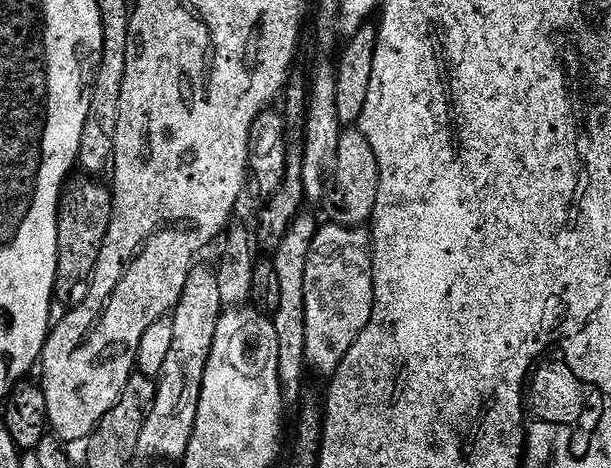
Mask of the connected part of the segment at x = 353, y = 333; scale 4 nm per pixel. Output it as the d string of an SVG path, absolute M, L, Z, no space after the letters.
M341 223L323 224L312 239L308 267L304 271L304 319L306 320L305 351L307 364L331 376L338 369L344 355L368 327L374 310L374 259L372 237L365 228L347 227Z

